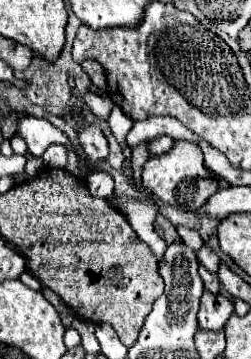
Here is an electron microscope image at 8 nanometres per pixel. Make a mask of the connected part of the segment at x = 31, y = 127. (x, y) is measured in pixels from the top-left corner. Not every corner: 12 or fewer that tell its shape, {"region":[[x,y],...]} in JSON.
{"region":[[38,117],[20,119],[16,135],[28,143],[26,155],[42,157],[48,145],[74,149],[65,133]]}

